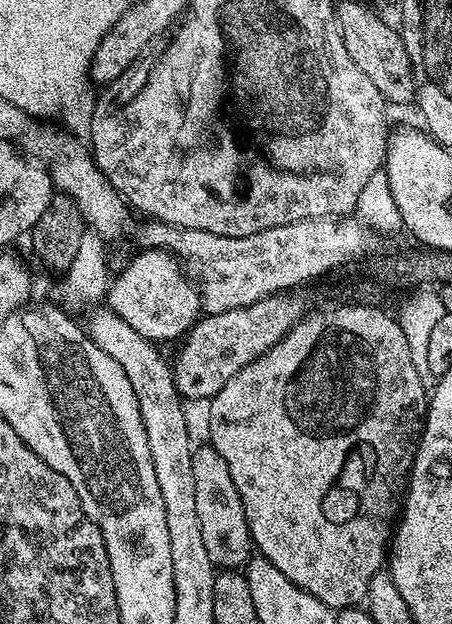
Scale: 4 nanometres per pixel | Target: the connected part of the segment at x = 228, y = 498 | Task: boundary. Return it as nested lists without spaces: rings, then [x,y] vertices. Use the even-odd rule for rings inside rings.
[[[210,444],[203,445],[197,445],[192,452],[195,507],[202,528],[202,541],[206,543],[210,560],[218,568],[240,568],[253,553],[252,533],[238,496],[238,488],[234,488],[230,468],[226,468],[226,460],[222,460],[222,456],[218,456]]]

